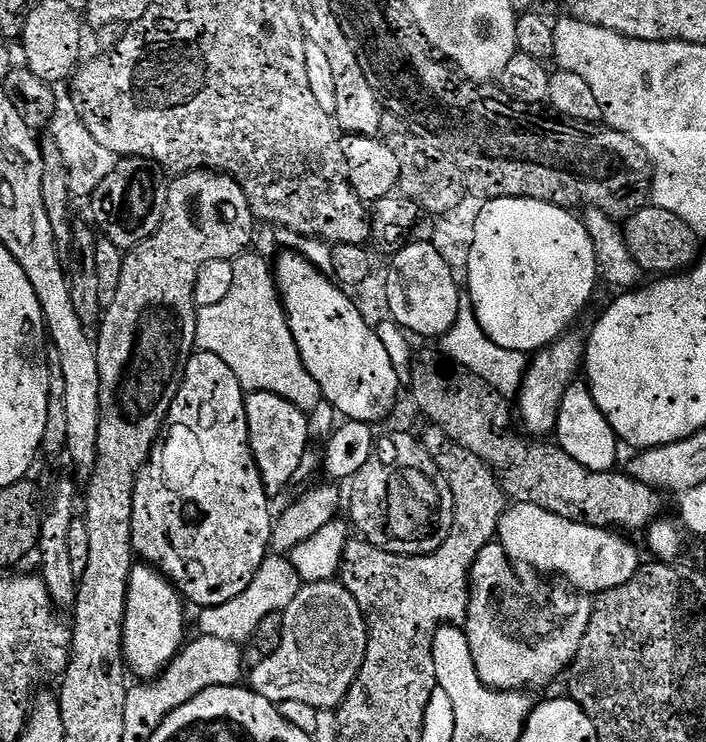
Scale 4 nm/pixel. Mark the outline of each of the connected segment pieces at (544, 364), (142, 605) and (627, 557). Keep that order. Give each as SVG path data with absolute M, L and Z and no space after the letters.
M565 334L555 344L541 348L531 357L530 363L527 365L527 372L518 393L518 400L520 400L518 416L519 419L520 416L524 419L523 431L533 437L544 438L555 433L560 403L567 392L567 388L577 379L576 371L581 371L584 363L586 340L583 335L581 337L572 335Z
M143 562L133 567L124 615L124 662L133 677L141 676L141 681L152 682L180 654L186 644L184 608L185 601L168 577Z
M513 503L504 509L504 517L500 520L498 543L509 560L517 565L529 564L540 572L557 572L564 579L561 581L567 582L577 593L599 594L630 582L642 567L639 550L620 536L623 535L606 528L595 528L589 524L567 520L558 514L550 514L550 510L542 510L542 506Z

